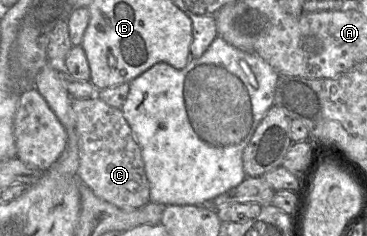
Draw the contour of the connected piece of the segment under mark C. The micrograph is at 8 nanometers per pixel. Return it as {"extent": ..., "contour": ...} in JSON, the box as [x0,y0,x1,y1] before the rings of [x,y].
{"extent":[72,92,150,210],"contour":[[[99,92],[95,96],[72,99],[79,146],[77,177],[100,199],[123,210],[137,209],[150,202],[140,147],[121,109],[106,104],[99,98]]]}

